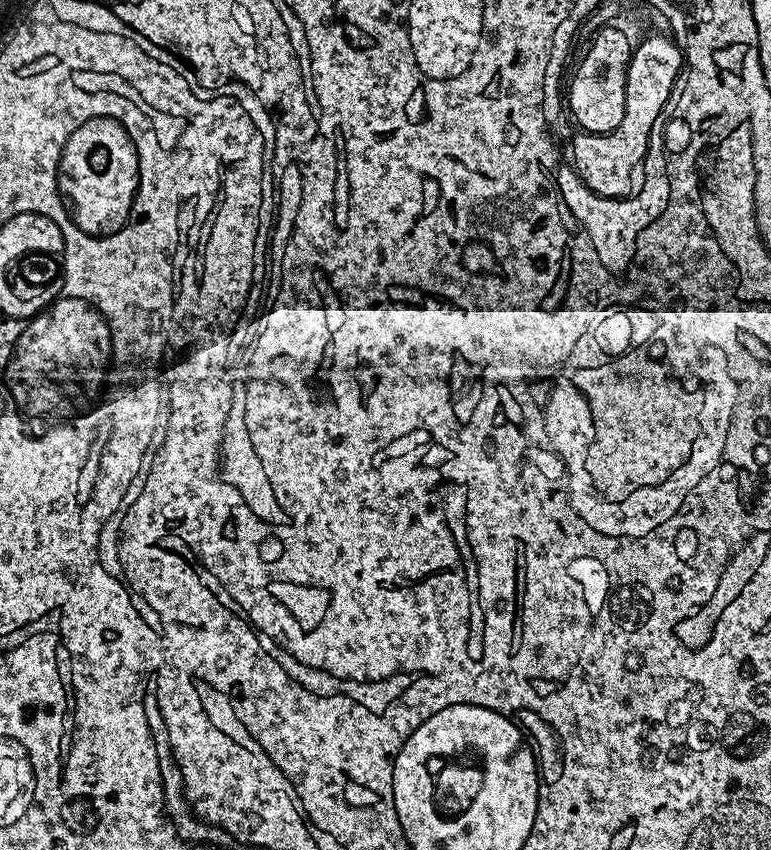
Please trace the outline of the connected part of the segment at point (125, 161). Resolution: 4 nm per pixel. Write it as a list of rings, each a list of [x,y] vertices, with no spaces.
[[[102,114],[101,116],[91,116],[88,120],[83,120],[70,135],[64,139],[64,145],[60,148],[60,157],[56,159],[56,172],[54,174],[54,191],[56,192],[56,204],[58,206],[58,218],[64,222],[64,237],[71,240],[76,236],[88,236],[88,240],[112,240],[112,236],[120,236],[120,232],[128,232],[132,228],[133,222],[138,219],[136,216],[136,203],[145,202],[146,181],[144,180],[144,160],[140,156],[140,144],[136,144],[136,136],[132,136],[132,131],[124,124],[124,120],[113,118]]]

